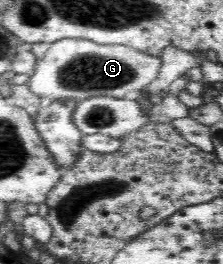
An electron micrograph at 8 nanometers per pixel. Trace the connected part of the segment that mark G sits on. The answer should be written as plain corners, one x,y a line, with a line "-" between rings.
65,38
50,43
27,86
47,101
75,99
81,101
97,96
133,97
153,79
157,79
160,58
124,45
103,45
89,39

